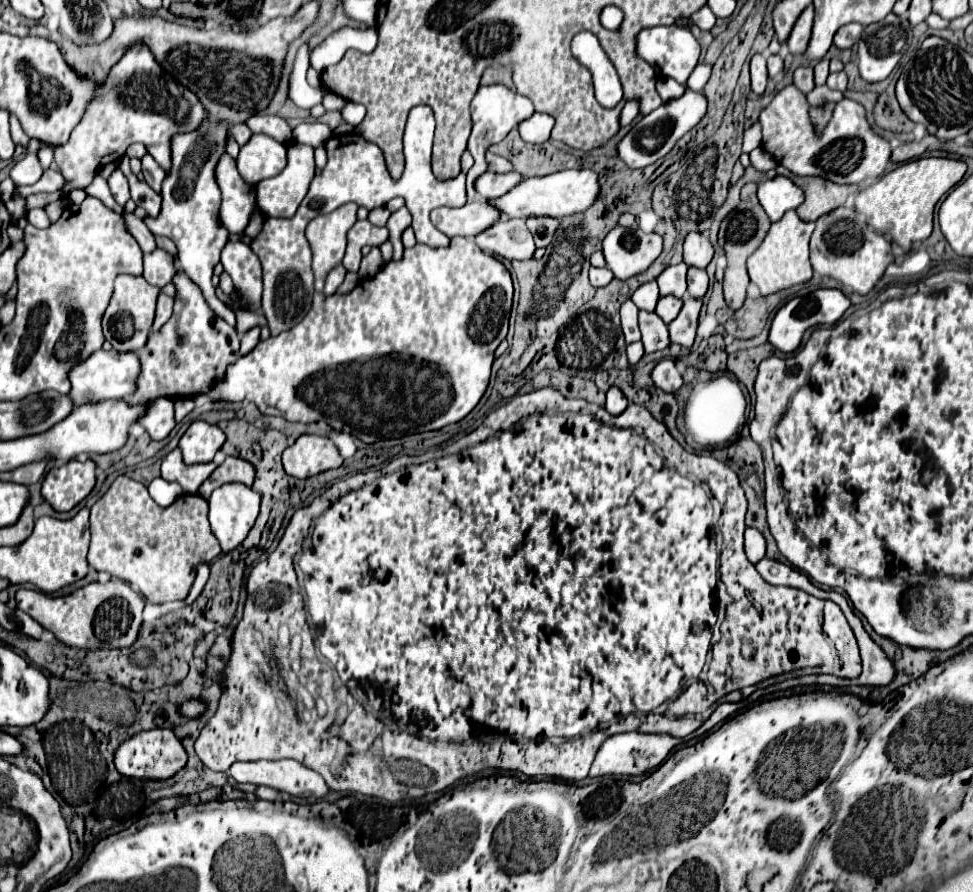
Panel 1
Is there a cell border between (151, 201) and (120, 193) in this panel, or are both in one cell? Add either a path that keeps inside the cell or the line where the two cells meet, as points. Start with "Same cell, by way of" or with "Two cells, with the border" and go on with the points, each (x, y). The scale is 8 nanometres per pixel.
Two cells, with the border (118, 167), (119, 170), (122, 170), (123, 174), (125, 174), (125, 176), (127, 177), (128, 185), (130, 186), (131, 199)

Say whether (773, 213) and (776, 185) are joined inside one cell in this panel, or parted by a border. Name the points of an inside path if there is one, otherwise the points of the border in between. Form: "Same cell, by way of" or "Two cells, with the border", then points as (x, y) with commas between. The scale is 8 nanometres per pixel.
Same cell, by way of (773, 199)

